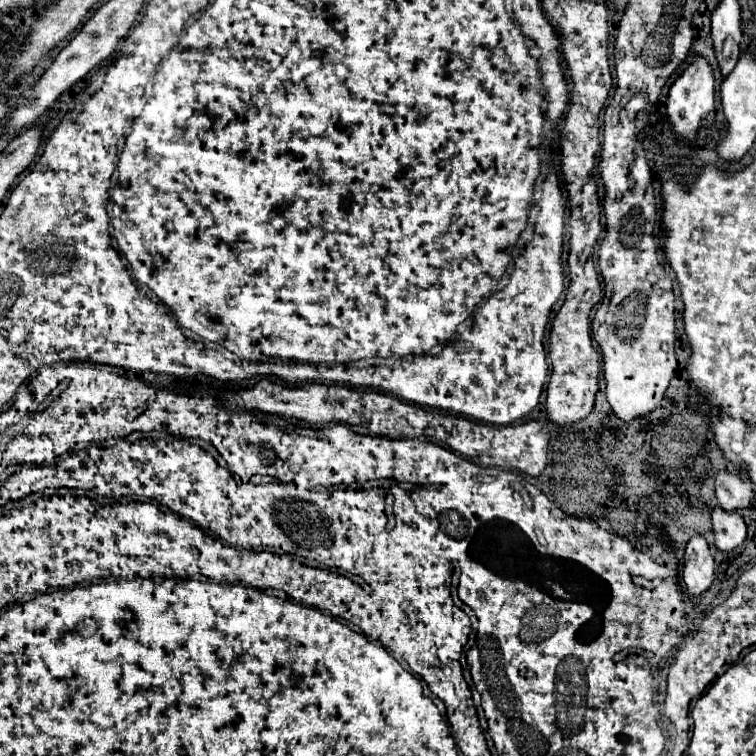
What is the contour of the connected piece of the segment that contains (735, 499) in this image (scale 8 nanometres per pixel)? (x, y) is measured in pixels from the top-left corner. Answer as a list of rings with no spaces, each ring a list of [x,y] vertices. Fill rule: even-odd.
[[[722,471],[716,475],[716,499],[724,511],[746,509],[752,503],[754,485],[736,473]]]

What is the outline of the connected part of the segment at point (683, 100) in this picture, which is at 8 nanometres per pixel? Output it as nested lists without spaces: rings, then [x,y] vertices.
[[[696,55],[692,63],[682,71],[682,75],[672,83],[668,91],[668,119],[672,123],[672,129],[688,141],[696,139],[696,131],[700,127],[700,121],[714,109],[714,73],[710,67],[708,57]]]

